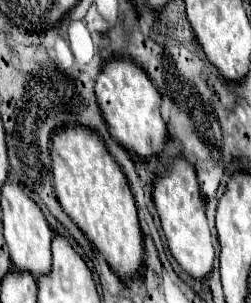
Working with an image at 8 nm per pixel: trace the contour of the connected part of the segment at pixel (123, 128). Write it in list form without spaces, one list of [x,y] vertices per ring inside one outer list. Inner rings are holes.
[[[109,58],[99,72],[95,94],[101,114],[107,122],[109,134],[123,148],[135,152],[141,158],[149,158],[161,152],[167,136],[167,124],[161,118],[161,110],[159,110],[161,96],[143,68],[139,68],[129,58]]]

